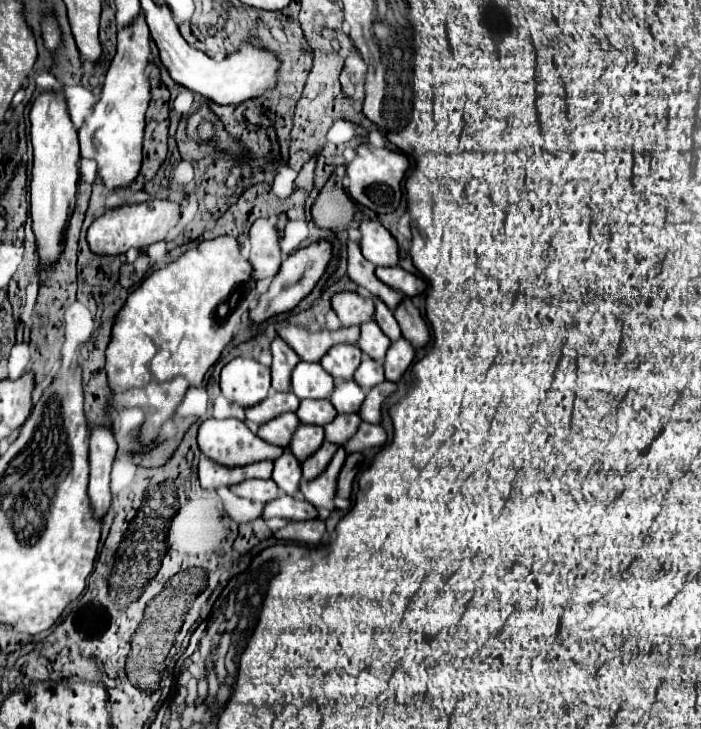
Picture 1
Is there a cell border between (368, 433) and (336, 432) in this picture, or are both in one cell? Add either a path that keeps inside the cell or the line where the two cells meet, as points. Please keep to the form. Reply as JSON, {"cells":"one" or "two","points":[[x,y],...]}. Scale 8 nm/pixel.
{"cells":"two","points":[[343,447],[357,433],[359,426],[362,424],[362,421]]}

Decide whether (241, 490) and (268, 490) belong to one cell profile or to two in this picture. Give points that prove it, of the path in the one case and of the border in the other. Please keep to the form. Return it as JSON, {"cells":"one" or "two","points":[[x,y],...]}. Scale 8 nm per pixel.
{"cells":"one","points":[[255,487]]}

